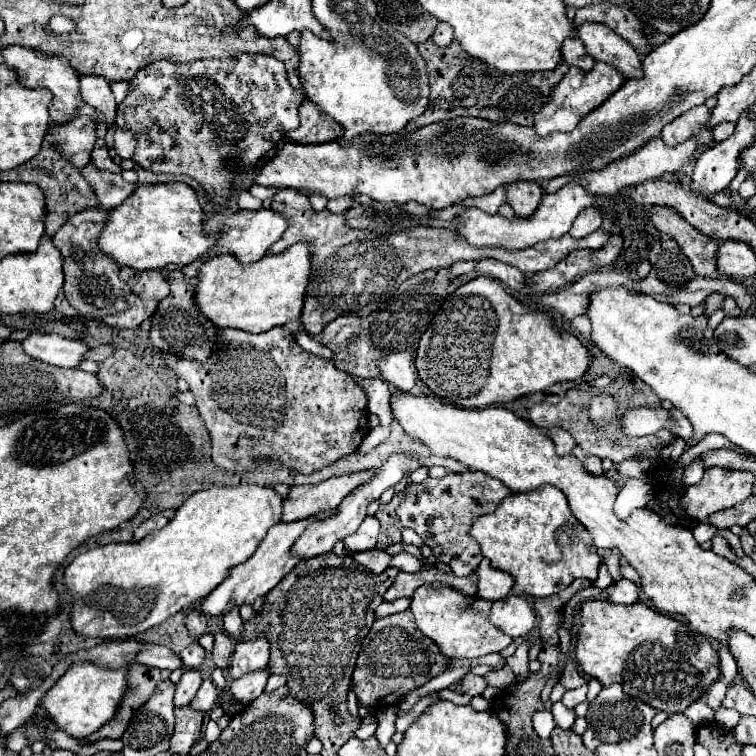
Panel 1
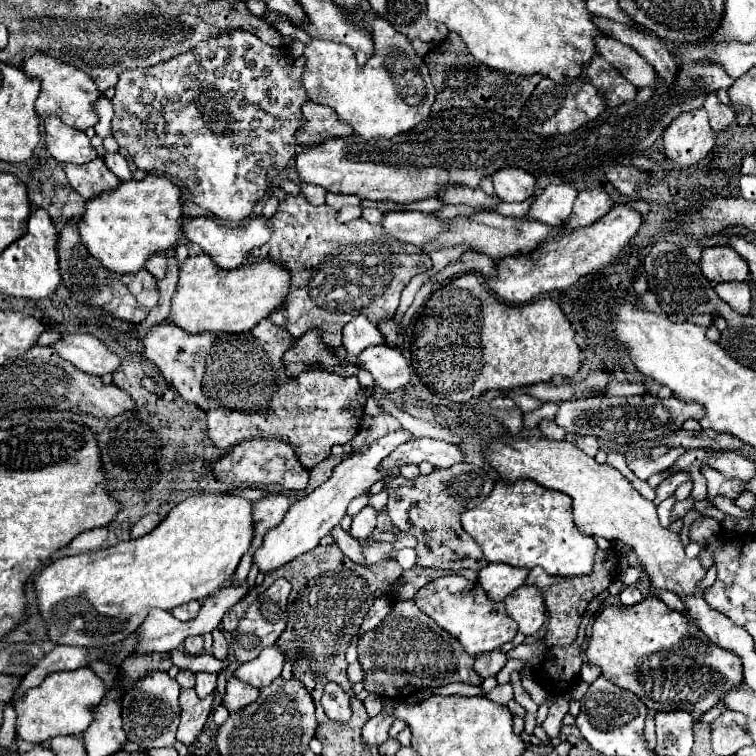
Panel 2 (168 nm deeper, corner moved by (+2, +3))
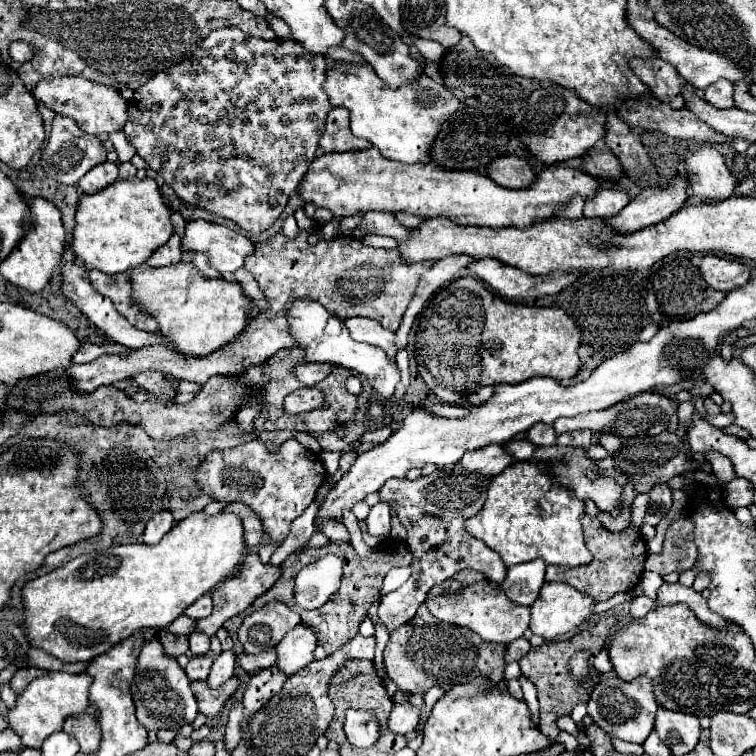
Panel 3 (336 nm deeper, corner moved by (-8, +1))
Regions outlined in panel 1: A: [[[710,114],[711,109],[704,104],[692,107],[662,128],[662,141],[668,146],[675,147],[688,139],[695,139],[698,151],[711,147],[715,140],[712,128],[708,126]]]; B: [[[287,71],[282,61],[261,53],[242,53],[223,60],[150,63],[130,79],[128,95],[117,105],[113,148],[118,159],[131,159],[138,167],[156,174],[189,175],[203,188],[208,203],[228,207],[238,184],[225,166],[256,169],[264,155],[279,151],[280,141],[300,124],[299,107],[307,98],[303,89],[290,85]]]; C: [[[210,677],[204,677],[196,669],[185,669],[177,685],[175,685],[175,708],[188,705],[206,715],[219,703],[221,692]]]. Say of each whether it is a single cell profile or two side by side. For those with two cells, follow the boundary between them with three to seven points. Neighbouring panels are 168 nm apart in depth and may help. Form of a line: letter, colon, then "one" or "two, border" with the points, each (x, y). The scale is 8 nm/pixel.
A: one
B: one
C: two, border (204, 677), (196, 691), (189, 705)

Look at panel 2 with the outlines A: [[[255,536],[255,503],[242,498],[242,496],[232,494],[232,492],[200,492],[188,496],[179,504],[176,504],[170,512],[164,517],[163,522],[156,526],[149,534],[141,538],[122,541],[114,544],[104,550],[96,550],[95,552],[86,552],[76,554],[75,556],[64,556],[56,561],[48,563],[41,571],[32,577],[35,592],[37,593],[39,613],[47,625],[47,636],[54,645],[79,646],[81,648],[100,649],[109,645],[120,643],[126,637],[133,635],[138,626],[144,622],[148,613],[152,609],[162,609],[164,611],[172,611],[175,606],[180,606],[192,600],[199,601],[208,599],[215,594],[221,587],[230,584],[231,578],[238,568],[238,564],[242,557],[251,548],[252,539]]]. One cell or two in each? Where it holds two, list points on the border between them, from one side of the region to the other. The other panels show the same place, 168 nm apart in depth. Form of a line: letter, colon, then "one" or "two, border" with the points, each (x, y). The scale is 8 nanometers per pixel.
A: one

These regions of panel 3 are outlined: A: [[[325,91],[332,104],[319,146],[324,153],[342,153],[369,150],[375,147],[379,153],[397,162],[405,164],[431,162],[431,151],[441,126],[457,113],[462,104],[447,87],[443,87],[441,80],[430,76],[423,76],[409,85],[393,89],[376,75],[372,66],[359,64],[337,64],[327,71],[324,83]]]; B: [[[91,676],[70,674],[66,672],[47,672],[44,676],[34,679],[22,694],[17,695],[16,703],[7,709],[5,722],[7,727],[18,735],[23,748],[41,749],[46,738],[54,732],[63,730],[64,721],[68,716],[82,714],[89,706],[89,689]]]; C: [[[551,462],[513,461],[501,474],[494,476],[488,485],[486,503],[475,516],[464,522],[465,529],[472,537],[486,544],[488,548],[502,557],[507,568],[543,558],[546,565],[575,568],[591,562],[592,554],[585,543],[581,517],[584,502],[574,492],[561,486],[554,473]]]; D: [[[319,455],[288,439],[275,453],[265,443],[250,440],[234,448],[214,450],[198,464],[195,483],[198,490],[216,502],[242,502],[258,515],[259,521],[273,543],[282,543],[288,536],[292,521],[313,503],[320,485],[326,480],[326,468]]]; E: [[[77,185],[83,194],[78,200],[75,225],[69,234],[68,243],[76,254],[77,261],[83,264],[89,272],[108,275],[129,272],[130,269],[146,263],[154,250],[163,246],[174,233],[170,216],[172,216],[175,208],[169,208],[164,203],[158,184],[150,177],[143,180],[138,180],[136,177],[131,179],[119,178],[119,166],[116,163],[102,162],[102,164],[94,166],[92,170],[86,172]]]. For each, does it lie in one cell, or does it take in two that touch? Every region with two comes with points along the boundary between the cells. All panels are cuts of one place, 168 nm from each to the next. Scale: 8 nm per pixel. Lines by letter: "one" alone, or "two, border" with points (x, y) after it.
A: two, border (333, 107), (341, 106), (348, 110), (350, 130), (356, 136), (365, 139), (371, 146)
B: one
C: one
D: one
E: two, border (118, 179), (92, 193), (83, 193)

